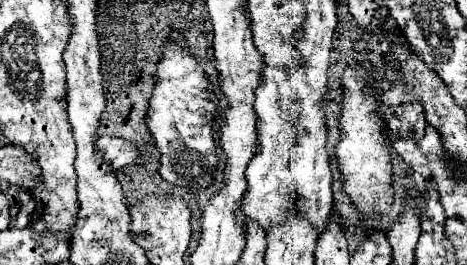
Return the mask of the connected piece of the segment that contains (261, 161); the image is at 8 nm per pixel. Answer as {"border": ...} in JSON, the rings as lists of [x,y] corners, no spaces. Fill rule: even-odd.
{"border":[[[263,66],[263,86],[257,88],[255,94],[255,110],[259,116],[257,130],[259,130],[259,146],[261,152],[249,162],[247,166],[247,196],[243,200],[243,214],[245,218],[253,218],[263,230],[269,230],[275,224],[285,222],[287,214],[287,196],[293,190],[291,182],[291,148],[295,146],[295,130],[293,120],[297,114],[297,92],[291,84],[291,74],[287,68],[271,68]]]}

